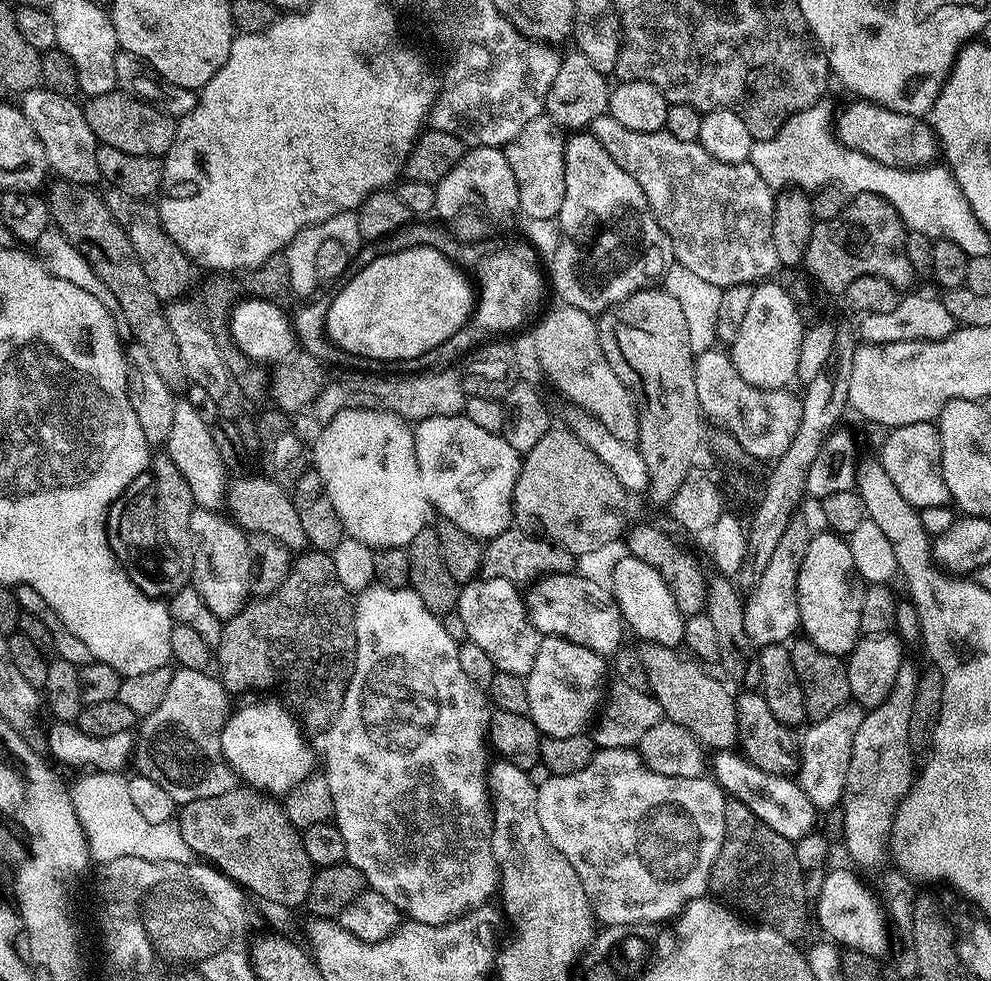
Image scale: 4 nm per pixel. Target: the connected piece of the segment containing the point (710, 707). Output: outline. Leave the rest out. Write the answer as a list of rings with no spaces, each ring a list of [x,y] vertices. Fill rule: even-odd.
[[[641,643],[638,651],[642,666],[646,670],[648,691],[658,702],[658,706],[662,706],[667,719],[690,730],[701,745],[709,749],[712,747],[712,750],[728,750],[737,743],[736,703],[733,693],[724,689],[724,680],[710,678],[695,659],[687,655],[679,656],[681,653],[675,648]]]

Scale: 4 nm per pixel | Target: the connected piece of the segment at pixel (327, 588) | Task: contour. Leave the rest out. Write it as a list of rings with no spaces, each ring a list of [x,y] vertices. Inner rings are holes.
[[[315,550],[301,551],[299,555],[297,555],[295,559],[293,559],[292,568],[288,572],[286,582],[282,582],[282,586],[278,586],[278,590],[274,590],[268,596],[258,596],[249,599],[248,603],[245,604],[244,608],[241,609],[240,612],[231,616],[229,620],[223,621],[223,625],[224,629],[222,630],[222,638],[218,643],[214,645],[214,656],[215,659],[218,661],[218,668],[220,664],[220,672],[218,671],[218,676],[219,679],[222,681],[224,687],[229,690],[235,690],[235,688],[272,688],[275,686],[275,684],[277,684],[277,686],[280,687],[282,691],[284,691],[285,697],[283,696],[283,699],[285,701],[287,701],[286,699],[289,700],[289,702],[287,701],[287,703],[290,705],[291,711],[295,713],[295,715],[299,717],[299,719],[303,721],[303,723],[305,720],[305,722],[308,723],[309,726],[312,728],[320,728],[319,730],[327,729],[328,725],[331,724],[332,720],[338,714],[338,710],[340,709],[340,707],[342,706],[342,702],[346,698],[346,690],[348,689],[348,683],[350,682],[350,678],[352,677],[352,675],[354,674],[354,670],[356,669],[356,610],[354,607],[354,596],[353,593],[348,592],[346,586],[342,586],[342,583],[339,582],[338,576],[335,574],[335,566],[334,562],[332,561],[331,555],[326,552],[317,552]]]

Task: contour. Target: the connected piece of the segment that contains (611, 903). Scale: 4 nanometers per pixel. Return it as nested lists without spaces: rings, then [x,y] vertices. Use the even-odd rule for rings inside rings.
[[[601,748],[586,767],[578,770],[578,774],[552,775],[550,782],[537,788],[536,793],[538,794],[538,822],[542,822],[542,830],[546,830],[546,838],[550,838],[554,850],[558,850],[562,858],[566,858],[566,862],[574,866],[574,874],[578,874],[582,882],[582,890],[586,890],[586,898],[592,907],[593,917],[601,925],[625,926],[624,924],[656,924],[659,920],[668,919],[671,921],[679,917],[690,901],[701,899],[709,891],[710,870],[714,866],[714,858],[718,858],[718,850],[722,850],[722,838],[726,830],[726,806],[724,805],[726,793],[715,779],[707,775],[698,778],[666,778],[666,774],[654,774],[654,770],[647,768],[642,762],[639,751],[631,748]]]

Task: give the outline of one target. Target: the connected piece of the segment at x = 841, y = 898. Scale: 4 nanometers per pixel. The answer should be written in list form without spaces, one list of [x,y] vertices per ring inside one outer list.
[[[844,868],[823,873],[824,881],[820,884],[820,893],[814,896],[814,920],[820,923],[827,939],[837,946],[862,954],[884,958],[888,952],[890,928],[886,923],[885,913],[872,900],[859,880]]]

